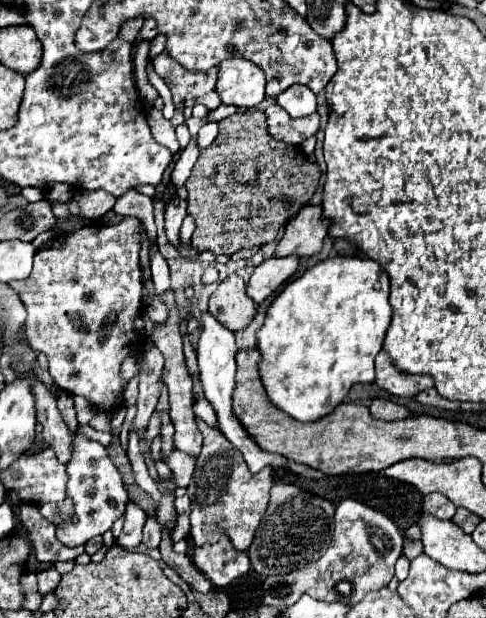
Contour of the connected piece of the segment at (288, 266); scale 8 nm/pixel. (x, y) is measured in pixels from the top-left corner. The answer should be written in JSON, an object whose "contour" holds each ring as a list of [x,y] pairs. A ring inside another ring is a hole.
{"contour":[[[271,257],[255,267],[249,285],[247,295],[259,305],[263,303],[283,281],[287,281],[295,271],[299,269],[299,257]]]}

